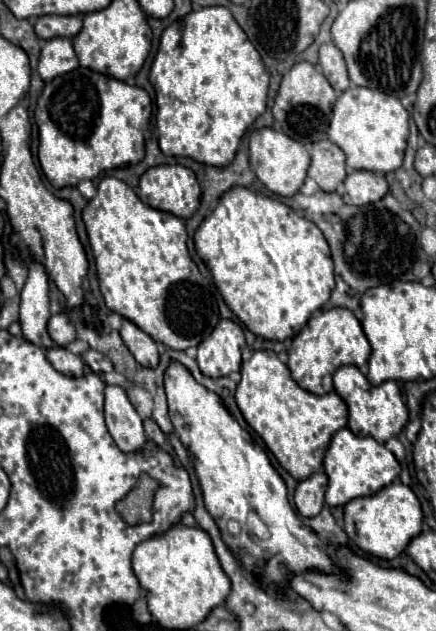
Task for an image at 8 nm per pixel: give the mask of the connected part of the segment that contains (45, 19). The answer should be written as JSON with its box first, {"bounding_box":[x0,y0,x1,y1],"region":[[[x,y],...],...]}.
{"bounding_box":[35,16,81,40],"region":[[[41,16],[41,18],[37,18],[37,22],[35,22],[35,34],[37,34],[39,38],[43,38],[43,40],[57,38],[57,36],[73,38],[79,30],[81,30],[81,16]]]}

